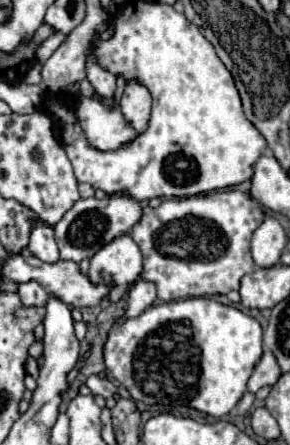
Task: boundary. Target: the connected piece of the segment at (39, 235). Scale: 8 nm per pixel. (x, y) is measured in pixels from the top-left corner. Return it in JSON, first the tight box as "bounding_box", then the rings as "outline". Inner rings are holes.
{"bounding_box":[29,220,59,262],"outline":[[[31,220],[31,236],[29,236],[29,252],[45,262],[59,260],[59,250],[53,236],[53,226],[45,220]]]}

